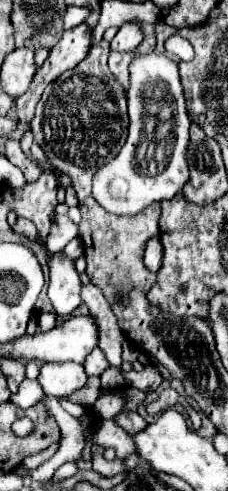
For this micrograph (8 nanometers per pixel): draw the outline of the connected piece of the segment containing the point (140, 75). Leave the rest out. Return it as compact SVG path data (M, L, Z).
M146 55L130 63L128 95L128 139L118 157L94 175L94 199L114 215L132 217L154 201L172 199L188 181L186 147L190 117L180 85L178 65L166 55Z

